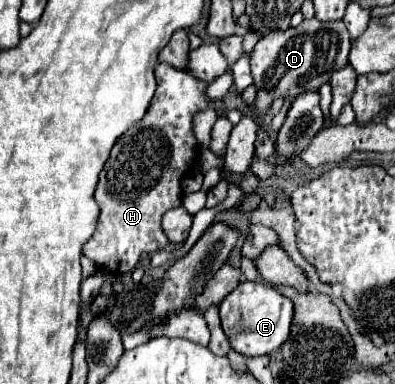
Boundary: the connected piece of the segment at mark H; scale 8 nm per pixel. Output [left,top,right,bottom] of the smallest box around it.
[83,63,225,275]

